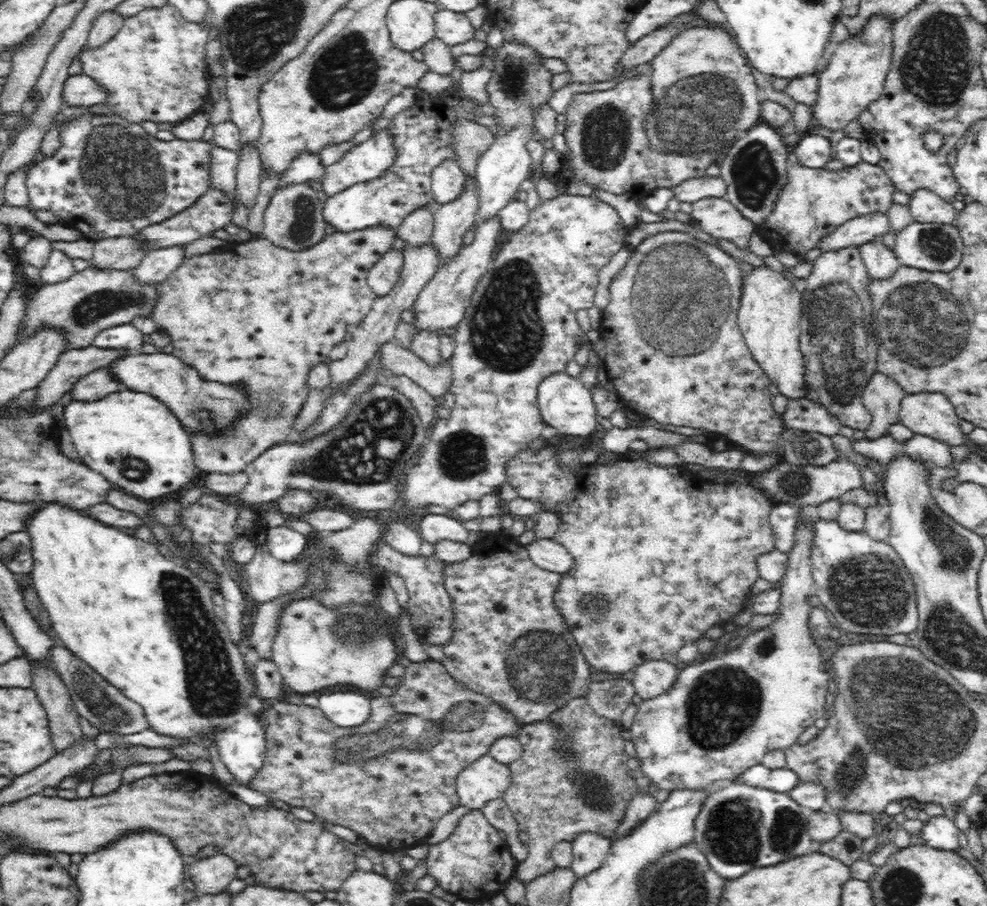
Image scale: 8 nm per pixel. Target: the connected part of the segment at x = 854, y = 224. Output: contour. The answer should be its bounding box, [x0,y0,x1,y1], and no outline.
[816,214,890,253]

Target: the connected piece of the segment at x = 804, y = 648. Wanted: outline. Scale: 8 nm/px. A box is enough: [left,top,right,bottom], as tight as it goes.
[630,506,830,791]

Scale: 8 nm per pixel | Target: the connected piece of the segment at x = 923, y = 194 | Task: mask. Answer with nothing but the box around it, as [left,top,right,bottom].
[908,189,958,225]

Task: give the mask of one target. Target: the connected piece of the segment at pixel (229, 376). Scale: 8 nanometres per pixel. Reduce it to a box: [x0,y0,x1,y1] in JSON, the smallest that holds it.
[151,227,396,474]

